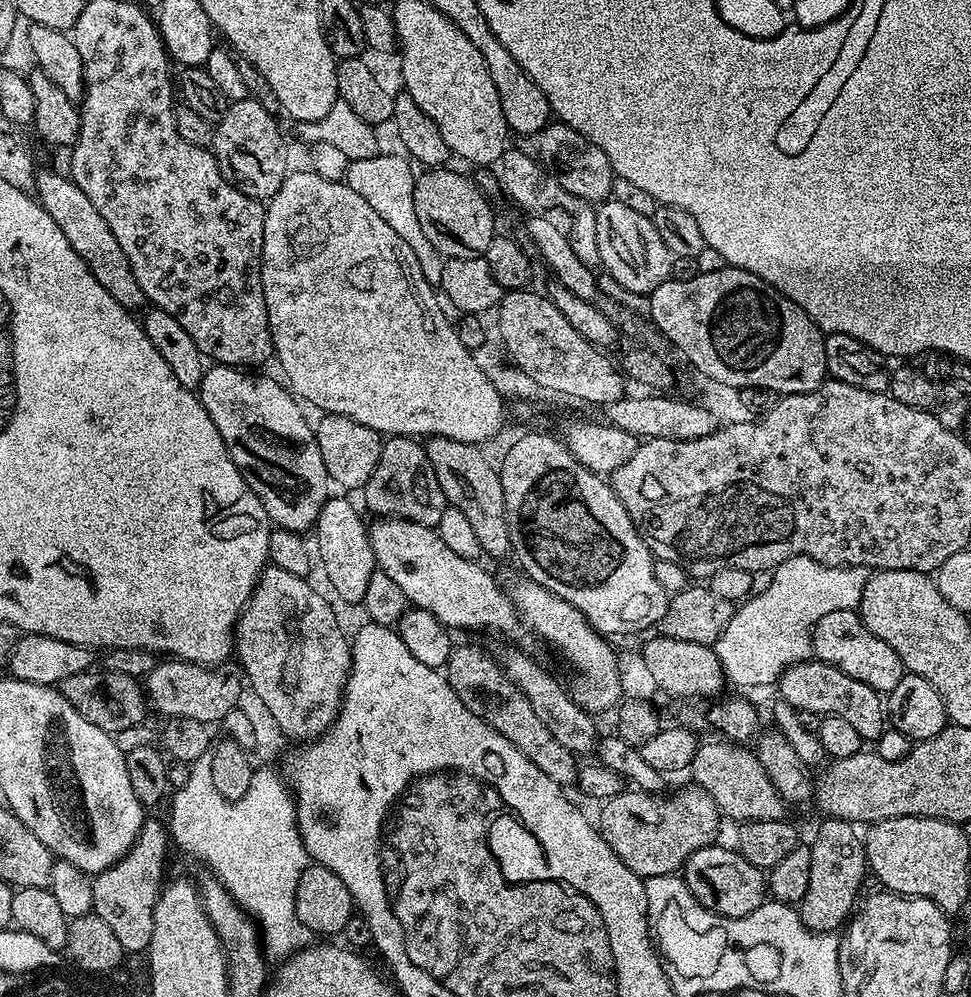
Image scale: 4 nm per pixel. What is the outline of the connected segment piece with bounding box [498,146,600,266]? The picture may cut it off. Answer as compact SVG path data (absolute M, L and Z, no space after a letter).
M509 147L504 157L498 161L500 168L500 184L504 192L520 208L525 208L528 216L546 218L562 233L562 238L570 242L574 254L582 258L590 266L600 264L598 254L598 226L596 225L596 208L586 200L580 200L578 194L570 194L553 176L544 169L539 159L527 157L519 152L516 147Z

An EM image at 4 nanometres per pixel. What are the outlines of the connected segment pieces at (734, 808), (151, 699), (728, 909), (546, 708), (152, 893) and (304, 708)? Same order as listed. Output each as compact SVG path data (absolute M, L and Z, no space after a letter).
M727 739L712 740L701 743L698 754L694 754L694 762L690 769L690 776L694 784L706 790L710 797L714 798L714 802L720 807L721 813L725 817L728 816L735 822L743 822L745 820L753 820L754 822L770 822L771 820L785 819L786 803L780 796L778 790L775 789L774 783L767 777L766 770L763 769L762 762L756 757L755 751L740 742L729 742Z
M161 659L154 666L154 670L146 677L146 700L149 705L161 708L168 718L195 718L198 722L209 726L219 725L230 714L232 708L237 707L240 689L242 687L242 672L235 663L225 662L215 666L209 666L203 662L191 664L188 660Z
M720 842L706 845L704 849L690 854L682 869L682 875L690 894L698 898L702 906L711 912L730 918L742 918L766 900L765 869L746 862L746 858L735 847L723 848Z
M508 648L504 656L499 657L501 668L516 686L530 698L530 706L534 706L534 714L542 718L542 723L546 725L546 730L566 746L566 750L577 754L583 754L597 747L598 735L596 736L596 724L593 713L586 711L584 707L576 703L572 698L571 691L564 688L535 660L532 656L527 656L524 652L519 652L516 648Z
M145 819L138 838L130 846L130 850L116 863L106 870L92 876L94 902L92 912L110 931L116 935L125 953L147 953L150 938L154 938L154 910L156 899L160 897L162 885L165 883L164 859L170 849L170 833L165 821Z
M273 566L265 567L260 573L260 578L256 582L256 589L252 591L252 597L247 607L240 613L239 620L234 629L234 650L239 665L243 670L245 679L249 687L253 688L260 699L261 709L265 713L272 715L272 720L292 739L292 742L311 742L318 736L323 736L328 731L328 727L336 720L336 715L340 713L340 704L344 700L344 687L348 681L348 675L352 669L352 645L350 643L349 633L344 633L344 628L340 625L340 620L336 617L334 609L328 605L328 600L315 588L307 579L296 577L289 571L278 569Z

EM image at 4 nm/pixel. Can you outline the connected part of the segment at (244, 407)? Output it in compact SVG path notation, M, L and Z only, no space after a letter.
M213 363L200 383L200 401L214 426L218 426L218 434L222 434L222 442L226 442L226 450L234 466L238 466L245 485L252 495L260 499L261 509L268 515L269 521L286 531L311 533L322 506L330 498L328 471L326 462L322 462L322 450L318 450L316 429L310 420L308 424L304 417L305 409L298 403L297 397L279 379L271 380L268 376L255 376L254 373L231 364Z

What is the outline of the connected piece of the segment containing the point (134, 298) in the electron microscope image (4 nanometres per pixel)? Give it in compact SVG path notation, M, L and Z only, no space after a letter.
M37 171L34 196L46 210L46 214L54 218L58 230L66 234L66 242L74 246L82 262L88 264L88 269L108 291L110 298L114 298L114 302L118 302L118 306L123 308L136 310L135 308L141 307L140 309L143 309L146 304L144 291L142 286L138 286L138 278L134 278L134 270L130 270L130 262L126 254L122 254L122 246L118 246L118 238L114 238L110 226L106 226L106 218L102 218L102 214L94 210L94 202L90 202L90 198L86 198L86 194L78 190L71 175L64 173L63 176L60 172Z

